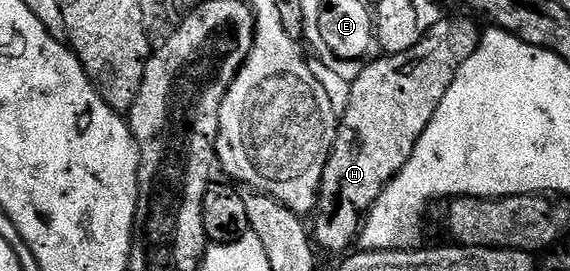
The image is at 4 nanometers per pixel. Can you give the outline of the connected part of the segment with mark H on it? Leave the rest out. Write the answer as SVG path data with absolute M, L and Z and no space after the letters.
M441 17L430 32L414 48L405 54L390 54L380 56L377 62L372 62L363 67L361 74L351 82L349 104L339 115L336 128L336 139L332 145L330 156L326 160L326 168L322 172L322 180L314 211L310 214L310 234L315 245L324 250L333 250L334 253L343 255L348 245L357 241L360 227L372 206L382 196L382 192L390 184L390 180L404 167L406 160L414 152L426 124L438 112L438 104L442 104L442 96L454 84L454 76L480 43L481 27L476 27L477 19Z

